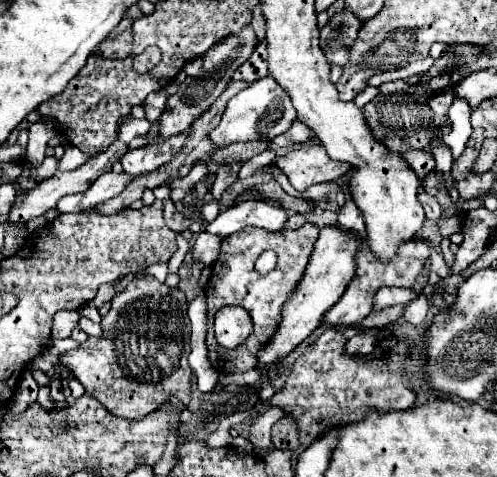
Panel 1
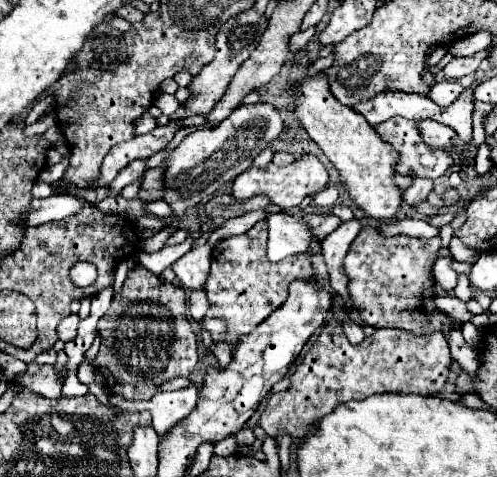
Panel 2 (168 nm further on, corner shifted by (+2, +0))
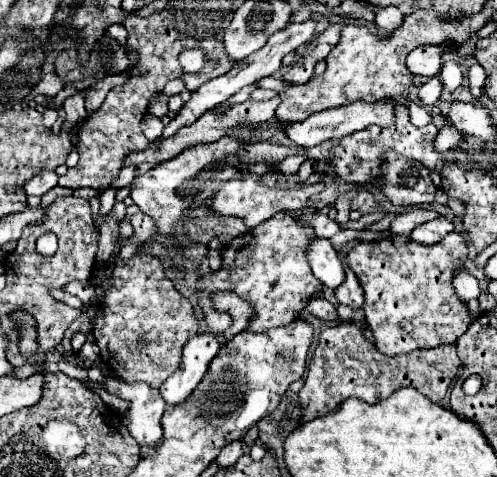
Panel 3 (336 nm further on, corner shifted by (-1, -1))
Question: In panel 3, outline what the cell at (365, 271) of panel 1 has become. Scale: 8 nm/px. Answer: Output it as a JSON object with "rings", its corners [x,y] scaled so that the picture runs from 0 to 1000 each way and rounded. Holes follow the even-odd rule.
{"rings":[[[905,486],[869,516],[849,516],[821,495],[789,495],[765,507],[720,507],[700,528],[700,558],[732,608],[732,662],[753,696],[757,730],[773,742],[817,742],[845,730],[877,730],[918,717],[938,692],[946,658],[909,604],[918,558],[934,553],[942,520],[922,486]]]}

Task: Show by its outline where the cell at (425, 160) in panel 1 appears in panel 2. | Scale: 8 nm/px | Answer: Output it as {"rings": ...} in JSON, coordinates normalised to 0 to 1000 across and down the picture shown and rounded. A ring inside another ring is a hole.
{"rings":[[[791,245],[775,258],[763,258],[755,266],[755,275],[767,283],[767,291],[775,291],[775,300],[783,300],[799,317],[799,325],[803,325],[799,363],[807,363],[807,367],[839,367],[839,371],[855,371],[855,375],[879,375],[895,358],[903,358],[911,346],[940,350],[940,346],[956,342],[956,317],[948,321],[948,317],[924,317],[924,312],[907,312],[907,317],[867,312],[851,296],[851,287],[843,279],[843,262],[835,254],[819,254],[811,245]]]}

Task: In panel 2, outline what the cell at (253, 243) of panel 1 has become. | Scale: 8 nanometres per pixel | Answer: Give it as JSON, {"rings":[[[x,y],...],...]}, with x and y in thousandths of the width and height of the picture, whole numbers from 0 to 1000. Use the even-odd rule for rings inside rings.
{"rings":[[[533,461],[521,463],[489,493],[457,497],[429,518],[425,572],[412,593],[421,652],[404,669],[425,711],[457,715],[473,727],[485,702],[505,698],[581,623],[581,597],[598,585],[634,585],[622,535],[586,535],[561,551],[537,543],[539,480]]]}

